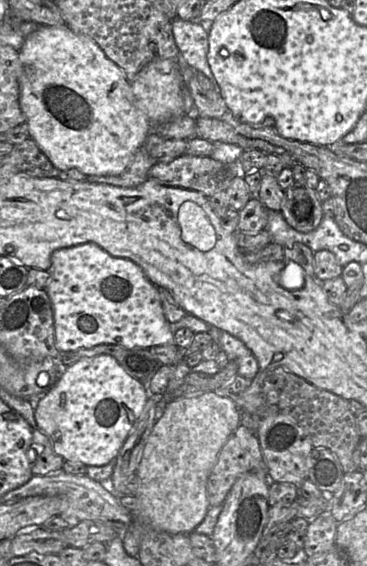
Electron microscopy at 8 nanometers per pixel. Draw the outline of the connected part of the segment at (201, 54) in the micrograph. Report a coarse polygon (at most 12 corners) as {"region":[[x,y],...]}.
{"region":[[173,20],[182,59],[220,90],[207,59],[206,24]]}

